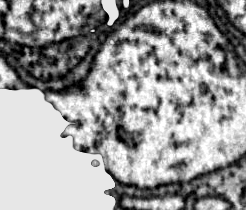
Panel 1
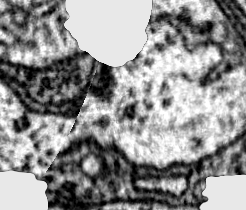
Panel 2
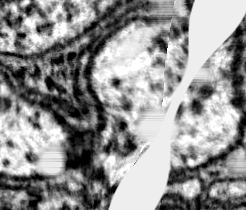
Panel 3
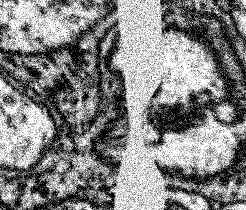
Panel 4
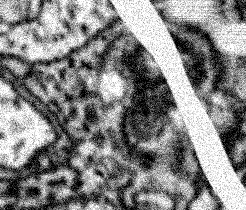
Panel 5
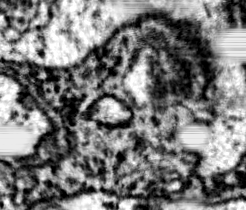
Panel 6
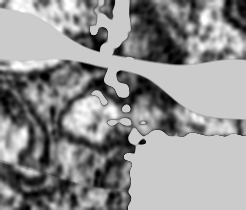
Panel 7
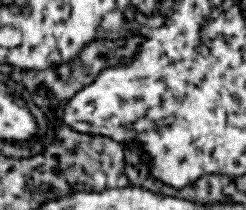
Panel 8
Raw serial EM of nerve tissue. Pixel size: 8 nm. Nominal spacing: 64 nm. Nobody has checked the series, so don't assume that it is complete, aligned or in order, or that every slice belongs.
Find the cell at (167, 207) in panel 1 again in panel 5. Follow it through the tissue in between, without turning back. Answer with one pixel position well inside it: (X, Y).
(164, 202)

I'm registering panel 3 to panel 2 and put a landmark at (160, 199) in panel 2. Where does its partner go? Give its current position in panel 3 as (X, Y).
(171, 209)

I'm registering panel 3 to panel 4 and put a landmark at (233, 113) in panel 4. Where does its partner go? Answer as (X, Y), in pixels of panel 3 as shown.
(206, 100)

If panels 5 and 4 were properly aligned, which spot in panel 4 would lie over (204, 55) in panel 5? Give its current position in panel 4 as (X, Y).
(210, 65)

